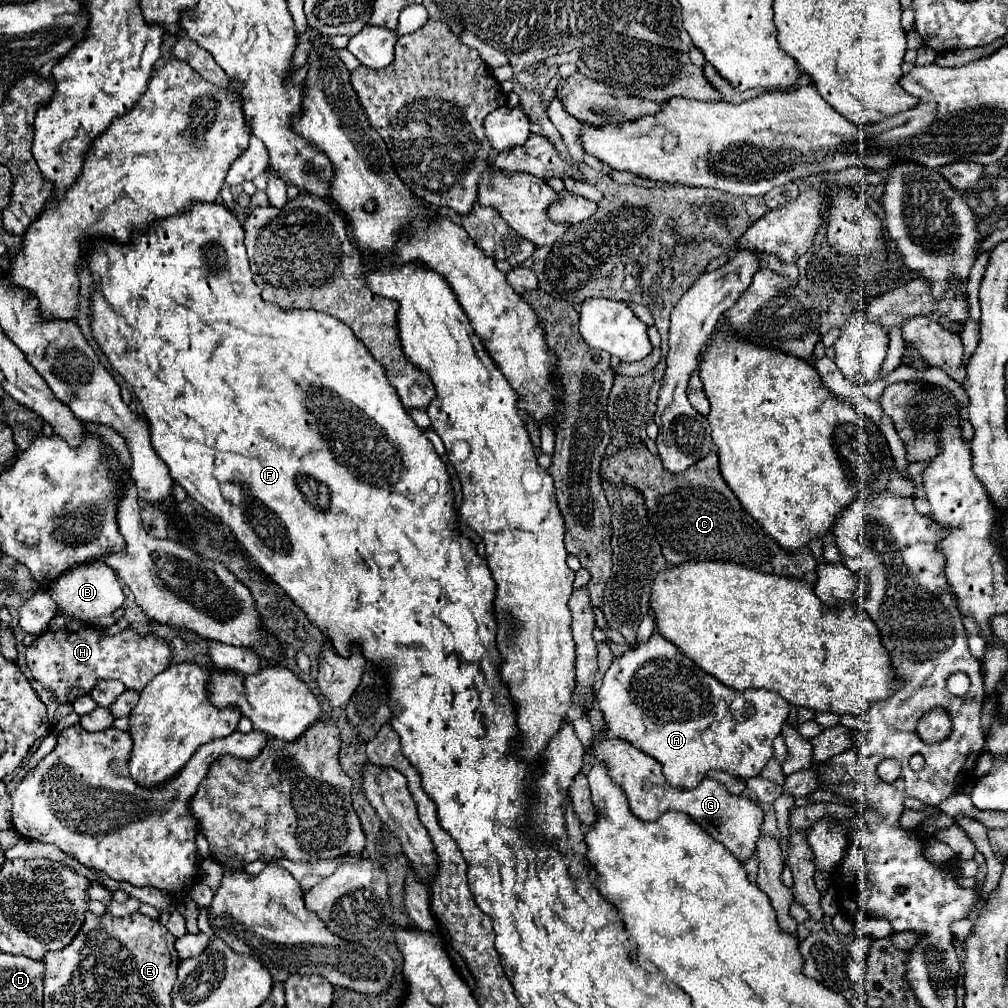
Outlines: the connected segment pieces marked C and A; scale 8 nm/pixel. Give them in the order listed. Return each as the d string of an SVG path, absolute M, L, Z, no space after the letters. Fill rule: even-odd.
M643 442L641 446L629 444L629 448L621 448L621 452L605 456L599 472L601 480L613 486L629 484L641 492L649 522L655 528L655 538L661 544L663 556L671 566L687 560L721 560L743 564L767 574L805 580L809 584L817 582L817 562L809 546L801 548L795 554L787 554L769 536L765 536L765 532L761 532L759 524L749 518L749 514L741 508L739 500L721 478L715 450L711 450L689 470L671 474L665 472L659 456L651 454Z
M653 634L645 644L637 644L637 646L633 646L629 652L625 652L621 658L615 658L615 662L611 664L611 668L609 668L609 670L605 672L605 676L603 676L603 684L601 684L601 688L597 690L595 700L599 702L599 706L601 706L603 714L605 714L605 722L607 722L609 734L631 742L631 744L637 746L639 750L643 750L643 752L647 752L649 756L653 756L655 760L659 760L661 766L663 766L665 780L667 780L667 784L673 786L673 788L695 788L695 786L705 778L705 774L707 774L709 770L725 770L725 772L729 772L731 776L737 776L737 778L743 778L743 780L753 778L753 776L759 776L759 772L763 770L763 766L765 766L765 764L771 760L771 756L773 756L773 746L771 746L771 744L773 744L773 738L781 732L781 726L783 726L783 722L785 722L787 716L789 716L789 704L787 704L777 692L773 692L773 690L763 690L763 688L761 688L761 690L753 688L753 690L743 690L743 692L733 690L733 688L721 684L717 678L713 678L713 676L707 674L705 670L701 670L701 668L699 668L697 664L693 664L689 658L685 658L671 642L667 642L667 640L665 640L663 636L659 636L659 634Z

